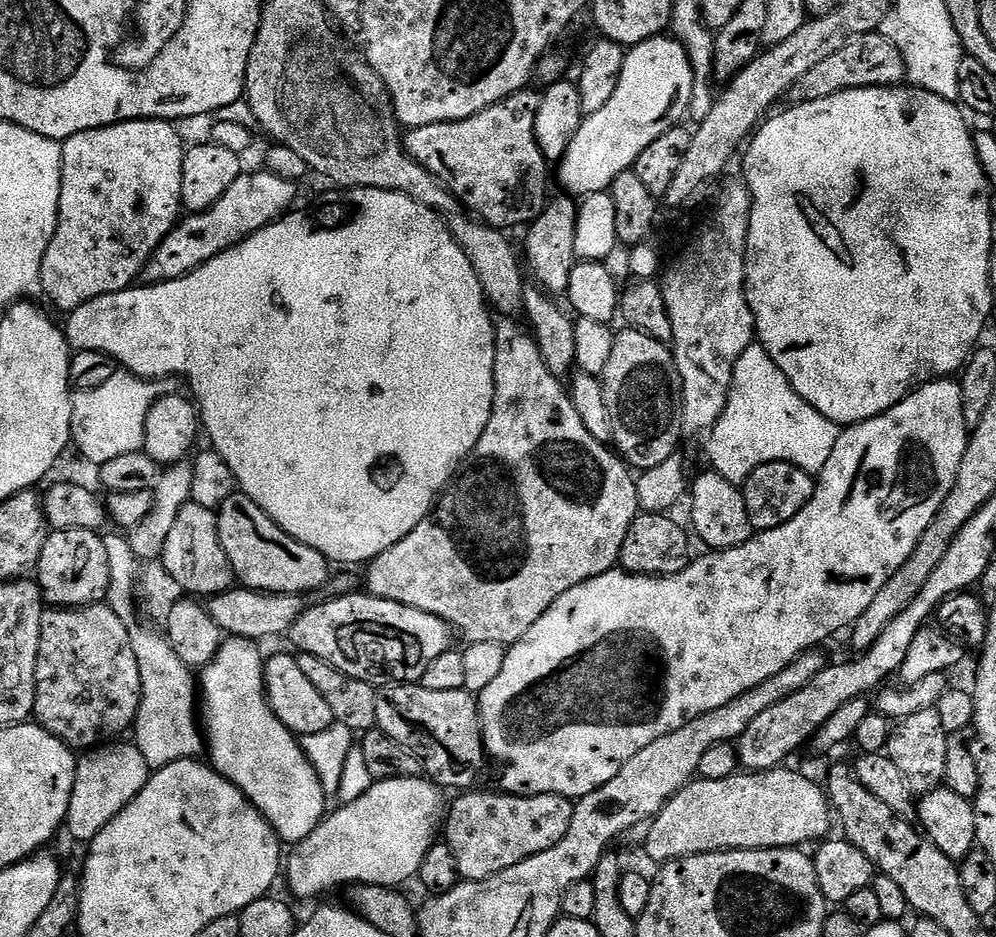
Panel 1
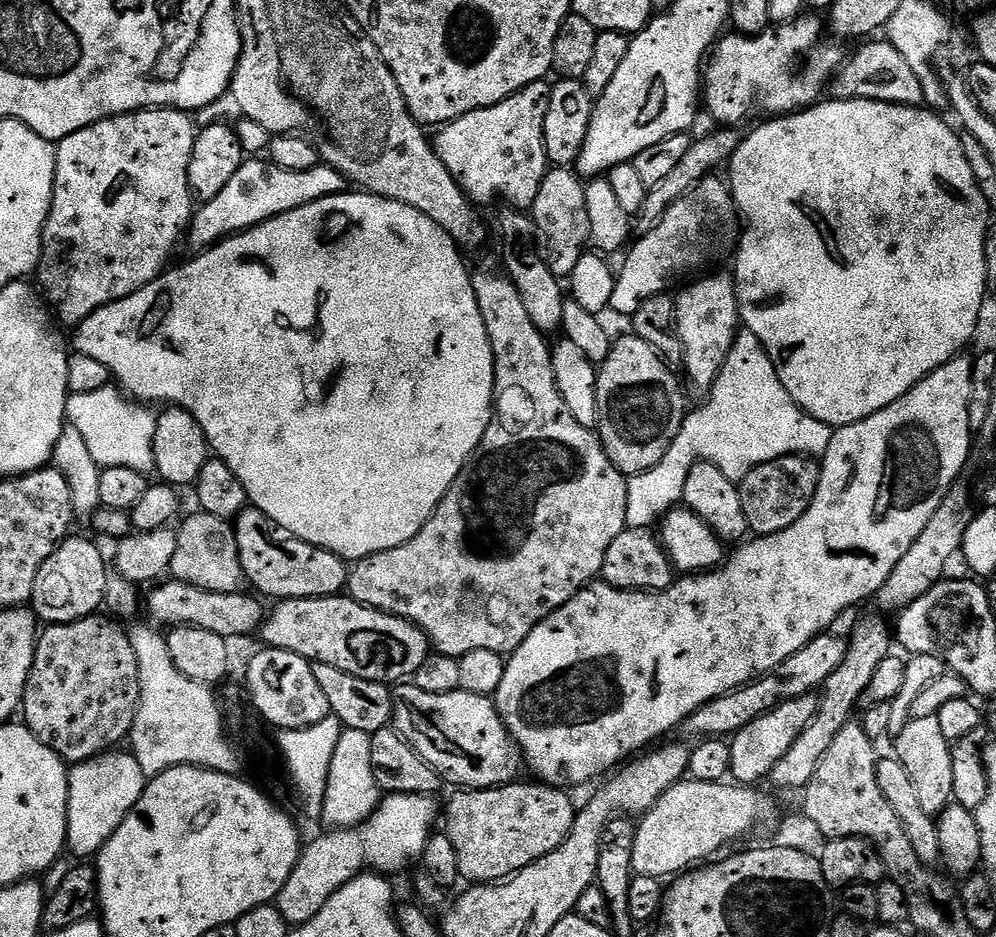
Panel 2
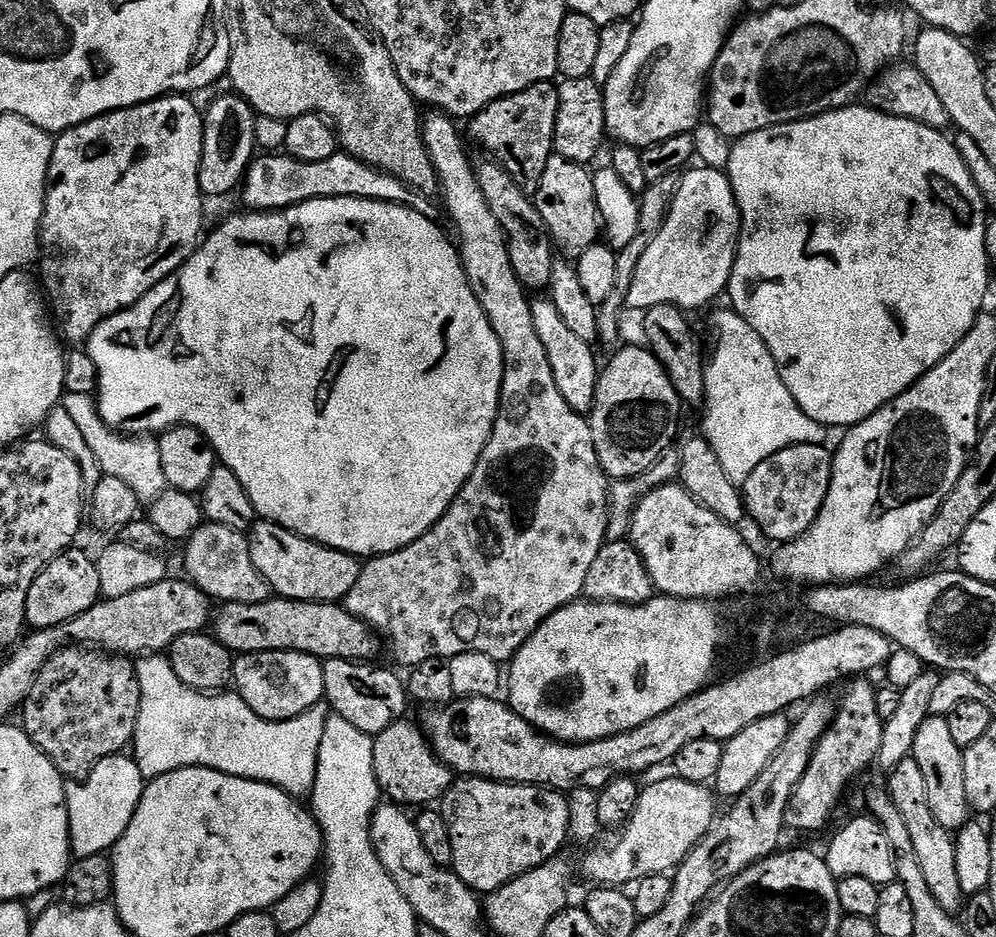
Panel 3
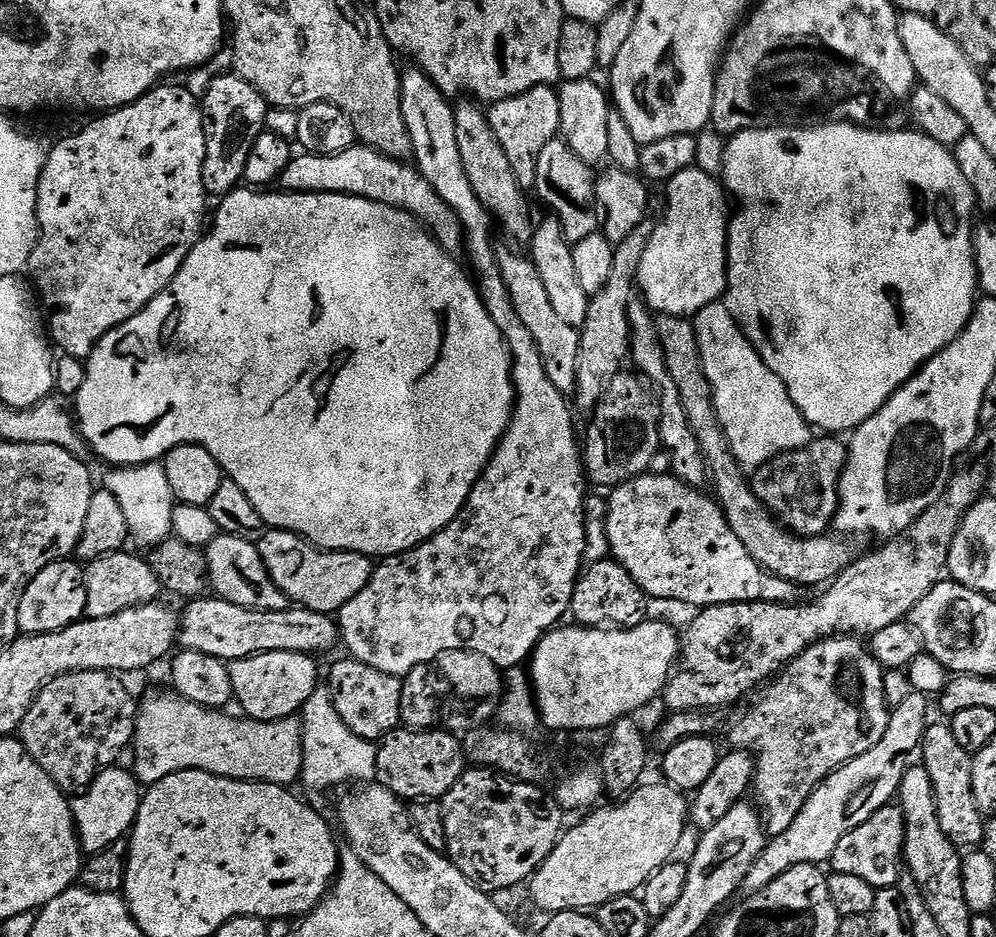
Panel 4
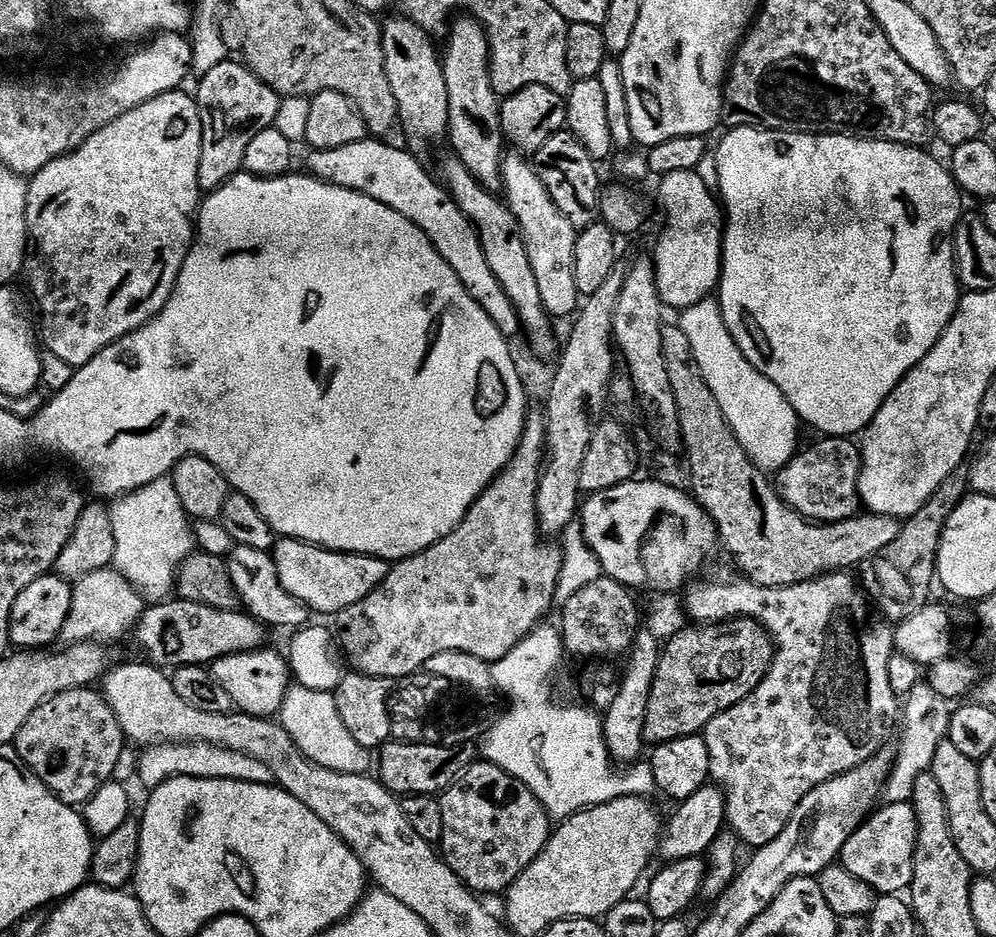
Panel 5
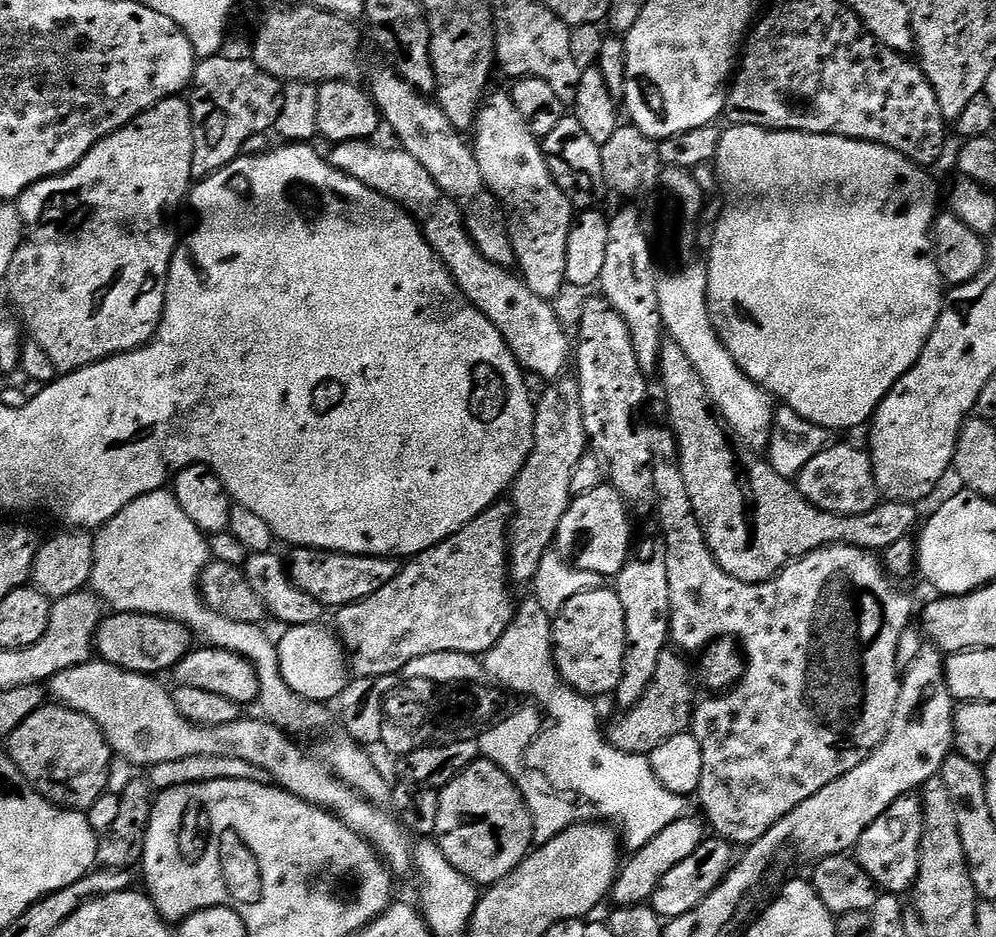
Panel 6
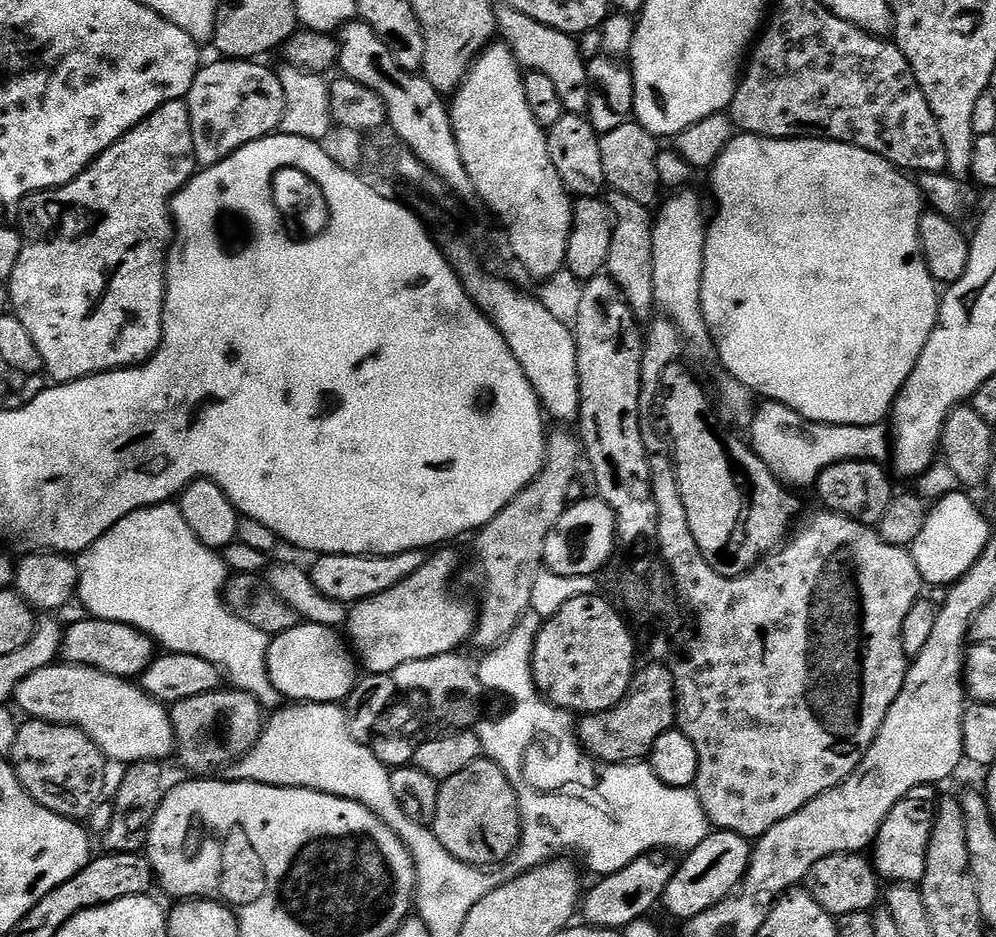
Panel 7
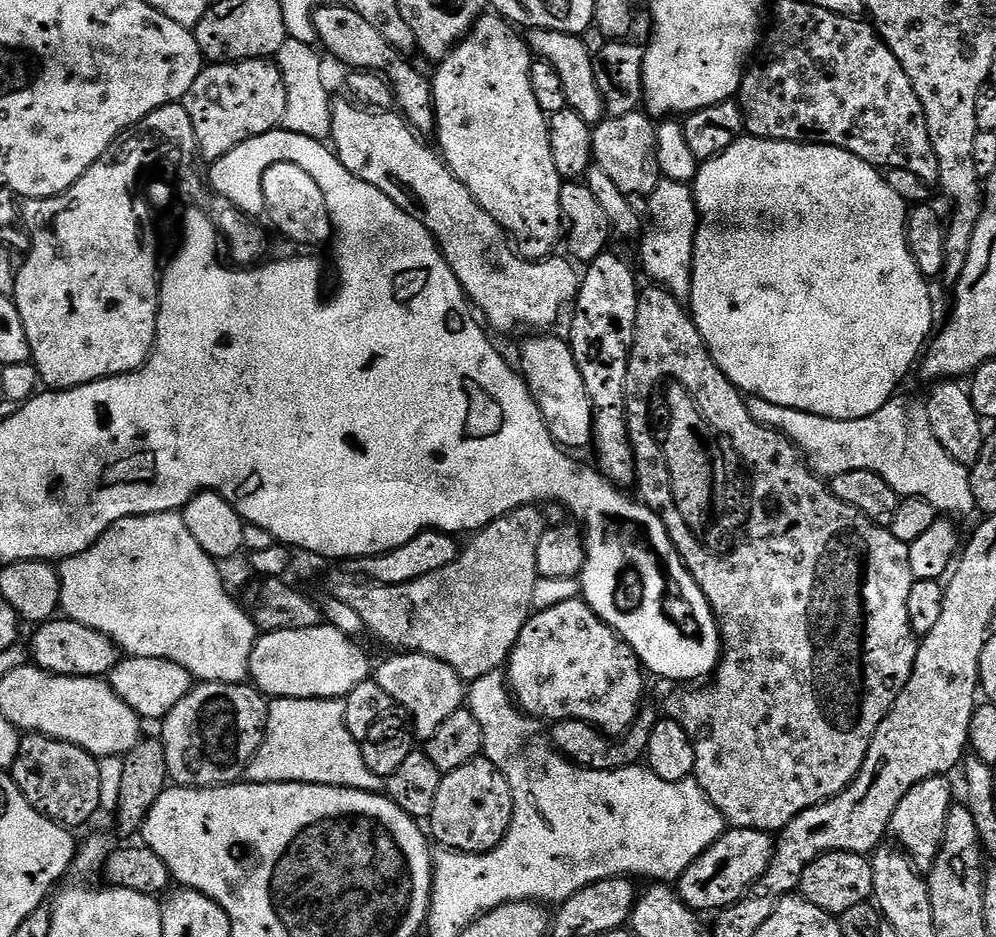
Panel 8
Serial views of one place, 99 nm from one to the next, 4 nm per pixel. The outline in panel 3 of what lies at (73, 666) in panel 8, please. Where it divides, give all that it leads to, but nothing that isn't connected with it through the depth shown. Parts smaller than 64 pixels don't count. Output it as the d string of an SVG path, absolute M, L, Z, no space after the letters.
M269 598L263 600L261 604L226 604L219 609L221 612L215 613L214 619L210 624L211 635L215 637L215 640L228 649L233 654L243 654L246 652L305 652L311 656L319 656L321 661L326 660L354 660L357 662L368 662L373 658L372 655L376 652L376 639L375 633L368 628L367 625L361 623L360 620L354 618L348 613L347 607L341 606L336 602L329 602L327 604L318 604L311 600L286 600L283 598Z

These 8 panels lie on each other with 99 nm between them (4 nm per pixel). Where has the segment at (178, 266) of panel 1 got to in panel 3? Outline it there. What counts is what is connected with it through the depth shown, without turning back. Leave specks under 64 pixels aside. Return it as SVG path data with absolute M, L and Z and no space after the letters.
M260 154L248 166L242 181L243 207L257 212L275 212L281 208L293 208L307 200L322 198L358 198L377 200L383 204L402 204L427 213L429 197L417 194L390 174L363 164L358 158L337 154L326 162L302 162L287 154Z

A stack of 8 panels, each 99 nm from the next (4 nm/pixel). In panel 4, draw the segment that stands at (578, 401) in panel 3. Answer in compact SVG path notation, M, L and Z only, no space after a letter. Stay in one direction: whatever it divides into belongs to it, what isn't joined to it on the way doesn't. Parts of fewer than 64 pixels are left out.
M501 247L498 252L498 267L502 274L502 282L506 282L506 290L510 290L510 302L514 302L514 310L518 310L518 318L534 334L534 342L542 356L542 366L546 366L546 375L558 390L565 394L576 391L578 378L578 350L580 334L574 327L567 324L554 310L550 298L546 295L546 285L538 275L536 263L527 255L519 256L511 247Z

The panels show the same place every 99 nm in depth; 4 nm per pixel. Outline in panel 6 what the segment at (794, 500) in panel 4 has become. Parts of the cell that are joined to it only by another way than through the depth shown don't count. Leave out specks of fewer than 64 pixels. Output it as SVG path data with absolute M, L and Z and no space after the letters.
M832 442L829 443L827 448L816 454L802 468L794 481L796 488L802 494L802 498L806 498L806 502L818 506L818 510L826 510L843 516L857 516L874 510L874 506L881 503L882 500L880 487L874 476L871 455L863 447L861 448L855 448L852 444L836 444L836 442Z

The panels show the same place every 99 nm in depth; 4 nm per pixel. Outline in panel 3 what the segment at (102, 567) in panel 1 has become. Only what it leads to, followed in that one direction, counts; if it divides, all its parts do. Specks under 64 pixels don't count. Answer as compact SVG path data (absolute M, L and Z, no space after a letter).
M69 550L54 558L54 562L47 564L42 574L34 578L34 586L30 586L30 594L26 598L26 621L33 629L53 628L70 622L101 599L96 560L76 551Z

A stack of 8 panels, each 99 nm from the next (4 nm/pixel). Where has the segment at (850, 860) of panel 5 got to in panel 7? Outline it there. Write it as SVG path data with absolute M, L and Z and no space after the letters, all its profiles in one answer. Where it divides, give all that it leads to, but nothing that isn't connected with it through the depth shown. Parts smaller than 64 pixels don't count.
M930 784L914 786L914 790L910 790L910 794L899 800L890 814L886 814L886 822L882 822L882 830L878 830L876 843L870 849L870 859L881 881L919 885L926 874L926 850L938 803L936 792L937 789Z

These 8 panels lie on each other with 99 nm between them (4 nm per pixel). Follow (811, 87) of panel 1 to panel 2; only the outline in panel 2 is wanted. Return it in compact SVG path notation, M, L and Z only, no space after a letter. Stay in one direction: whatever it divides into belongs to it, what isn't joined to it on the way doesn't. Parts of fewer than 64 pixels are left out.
M872 38L861 43L856 53L845 59L841 69L836 73L831 85L830 96L834 100L877 100L887 104L901 104L919 108L924 104L922 82L914 70L887 39Z

